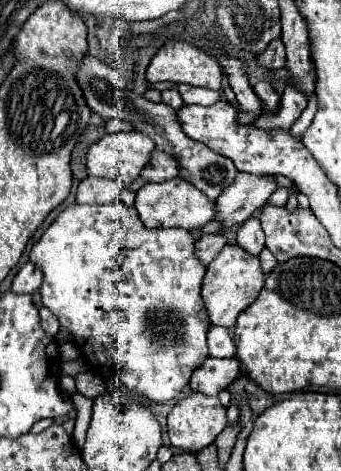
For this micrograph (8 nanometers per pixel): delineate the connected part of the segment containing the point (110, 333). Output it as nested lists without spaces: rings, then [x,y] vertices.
[[[116,201],[110,205],[78,205],[78,203],[74,203],[56,217],[56,221],[42,233],[42,237],[36,241],[36,245],[30,251],[30,261],[44,275],[42,287],[40,287],[42,303],[44,303],[44,307],[48,307],[54,313],[54,317],[60,323],[60,329],[68,331],[72,335],[72,341],[78,347],[82,359],[92,367],[92,371],[96,367],[110,367],[112,363],[116,363],[120,367],[118,381],[122,381],[126,385],[126,389],[130,389],[142,397],[148,397],[156,405],[168,403],[172,397],[176,397],[188,385],[192,371],[198,369],[204,363],[204,359],[208,357],[206,333],[210,329],[210,319],[204,309],[204,301],[200,297],[204,265],[200,265],[198,259],[194,257],[194,241],[196,241],[194,235],[186,229],[146,229],[142,225],[136,209],[126,207],[122,201]]]

